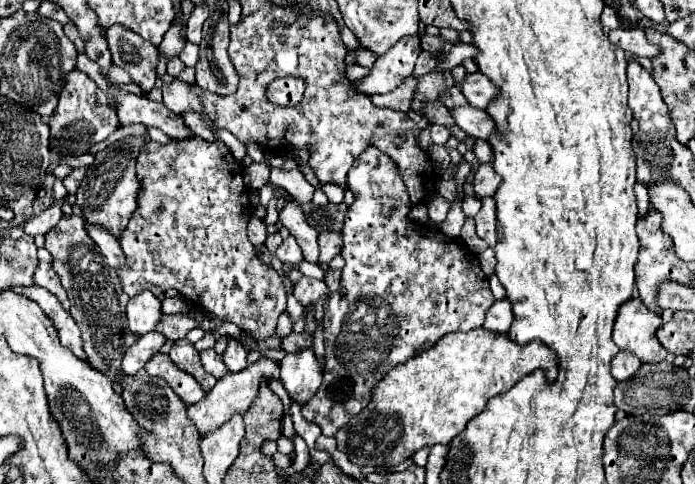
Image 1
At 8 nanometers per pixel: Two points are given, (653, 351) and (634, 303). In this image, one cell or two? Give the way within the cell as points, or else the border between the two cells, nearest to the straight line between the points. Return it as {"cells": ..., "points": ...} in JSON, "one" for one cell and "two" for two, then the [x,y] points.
{"cells":"one","points":[[631,316]]}

